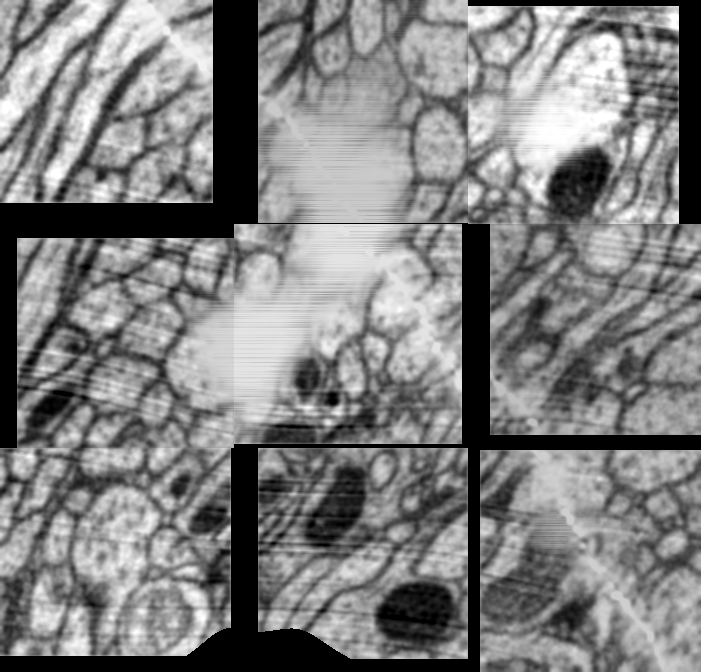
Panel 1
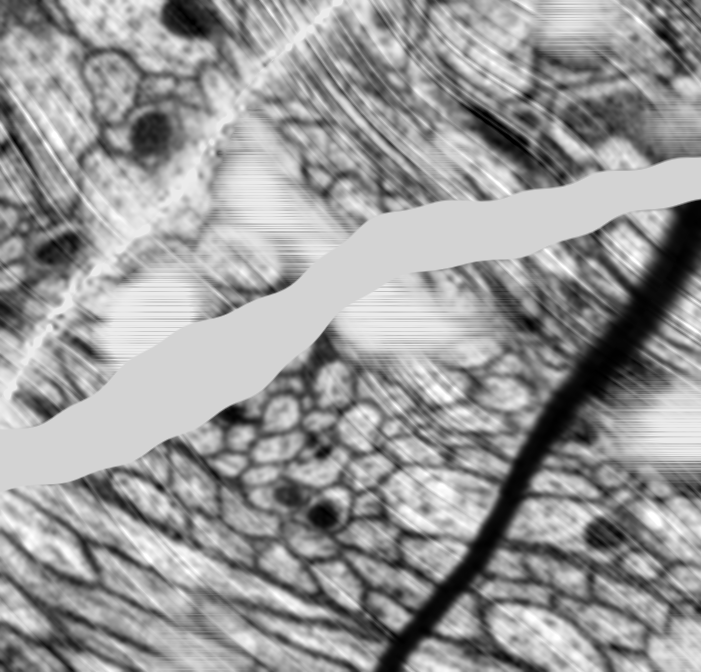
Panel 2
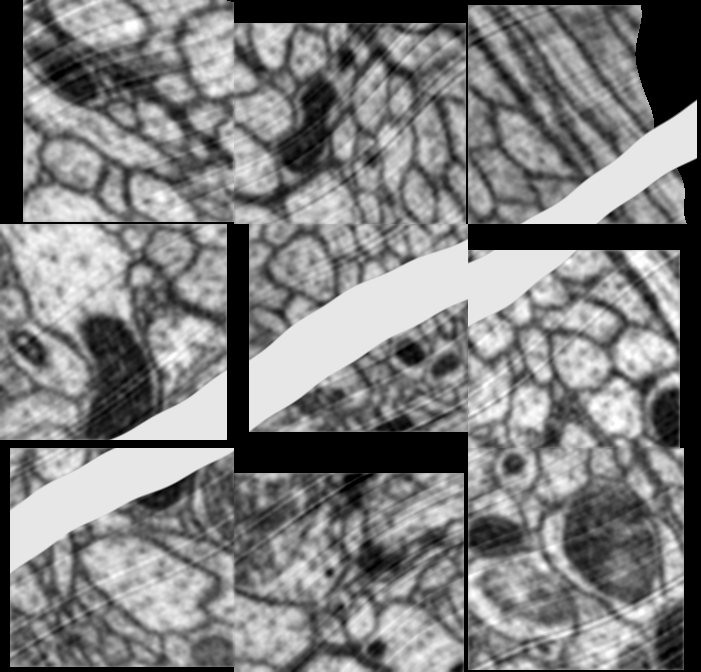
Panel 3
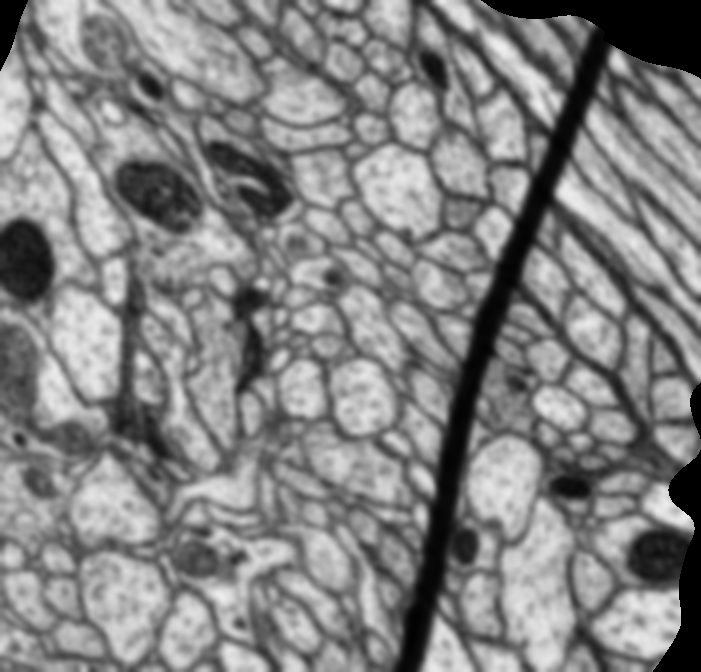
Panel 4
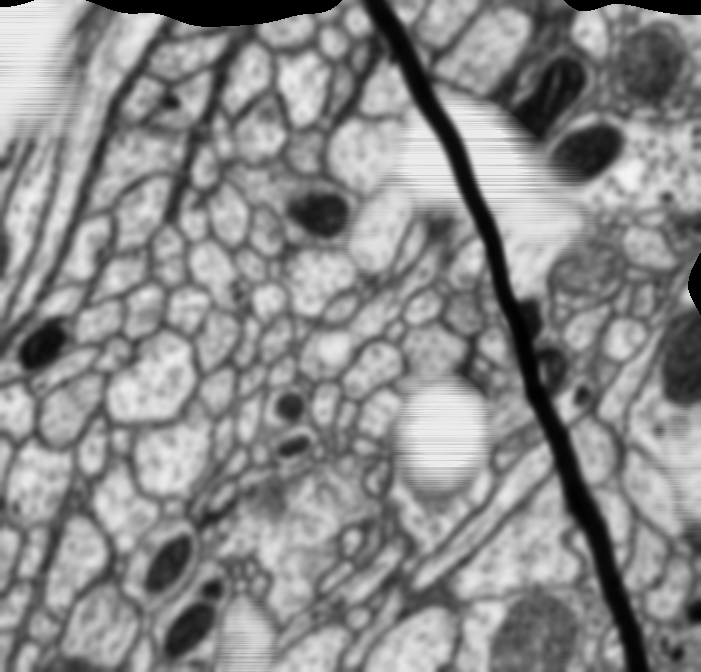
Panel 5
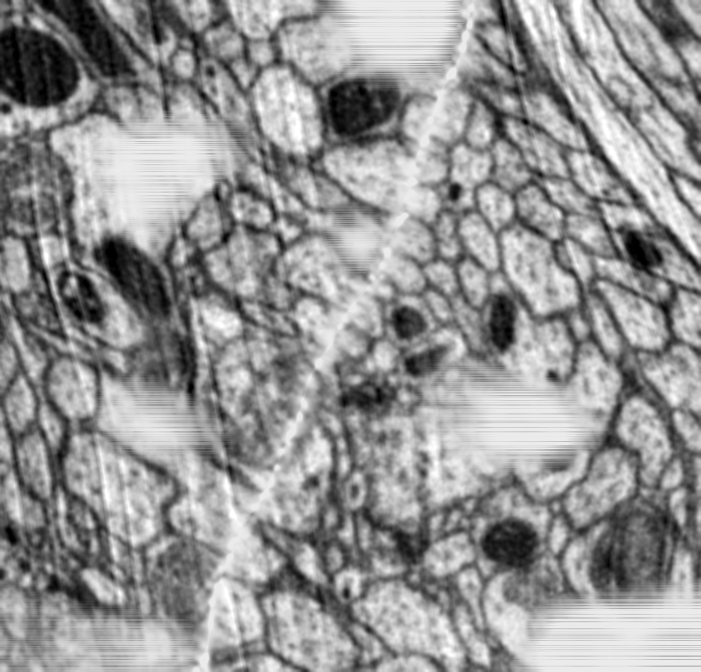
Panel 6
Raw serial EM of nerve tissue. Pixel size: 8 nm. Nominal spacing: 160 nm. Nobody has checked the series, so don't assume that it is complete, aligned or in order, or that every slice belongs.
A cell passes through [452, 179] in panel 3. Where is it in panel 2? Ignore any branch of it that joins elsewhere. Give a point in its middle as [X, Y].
[329, 508]

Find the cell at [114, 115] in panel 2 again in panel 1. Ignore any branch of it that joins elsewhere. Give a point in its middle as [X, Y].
[500, 48]

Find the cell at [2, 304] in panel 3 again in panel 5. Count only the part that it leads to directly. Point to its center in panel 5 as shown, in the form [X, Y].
[581, 330]

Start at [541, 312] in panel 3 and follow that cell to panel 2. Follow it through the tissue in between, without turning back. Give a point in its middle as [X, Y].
[314, 545]

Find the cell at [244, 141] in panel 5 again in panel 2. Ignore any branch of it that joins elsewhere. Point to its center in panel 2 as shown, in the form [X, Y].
[202, 437]

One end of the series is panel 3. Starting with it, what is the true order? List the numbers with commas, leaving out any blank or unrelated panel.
3, 6, 5, 1, 4, 2

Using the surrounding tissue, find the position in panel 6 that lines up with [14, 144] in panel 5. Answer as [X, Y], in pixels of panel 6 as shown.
[610, 85]

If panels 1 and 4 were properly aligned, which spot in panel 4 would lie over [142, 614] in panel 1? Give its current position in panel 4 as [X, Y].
[128, 32]

